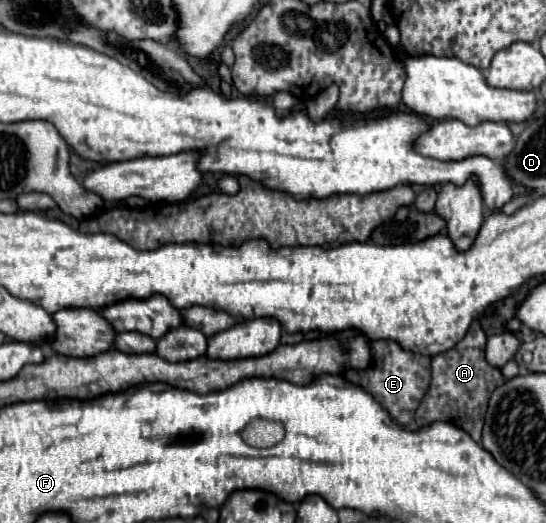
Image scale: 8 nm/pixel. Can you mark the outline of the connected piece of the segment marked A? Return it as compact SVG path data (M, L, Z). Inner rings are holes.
M474 322L468 334L452 350L432 358L430 388L414 414L418 426L428 426L436 420L450 422L466 430L476 442L480 442L482 426L484 426L484 412L488 410L488 400L492 392L500 384L504 384L504 376L500 374L500 370L490 366L484 360L484 348L486 348L486 334L480 322Z

